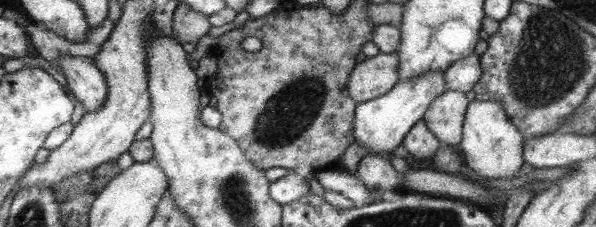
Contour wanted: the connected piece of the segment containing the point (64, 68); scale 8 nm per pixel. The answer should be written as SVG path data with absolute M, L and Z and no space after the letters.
M60 55L58 71L63 76L63 83L72 96L82 104L85 111L96 111L106 102L107 83L103 73L89 61L89 57Z

